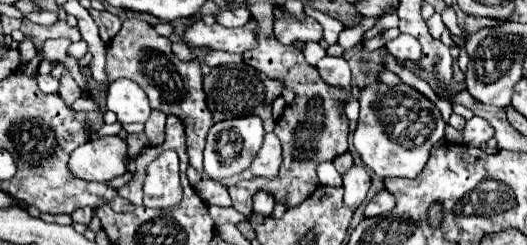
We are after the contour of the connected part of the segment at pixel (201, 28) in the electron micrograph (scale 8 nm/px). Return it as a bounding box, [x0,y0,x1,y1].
[185,18,259,54]

